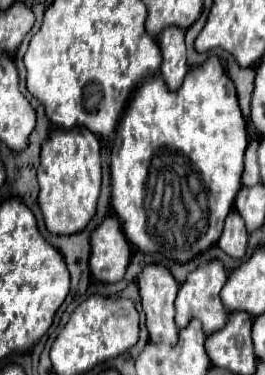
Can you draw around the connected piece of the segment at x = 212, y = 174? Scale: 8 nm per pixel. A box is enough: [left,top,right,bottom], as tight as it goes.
[110,57,248,263]

